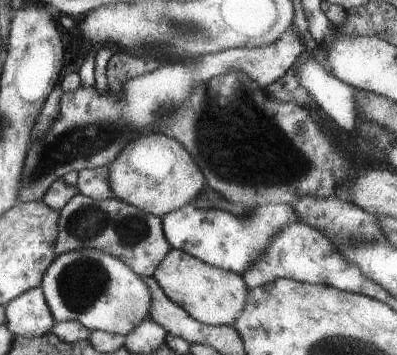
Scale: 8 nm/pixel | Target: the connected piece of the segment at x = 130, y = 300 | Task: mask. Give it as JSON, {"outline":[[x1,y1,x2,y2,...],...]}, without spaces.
{"outline":[[74,249,58,256,43,272,40,288,54,321,76,321,89,330,101,330,113,335,126,336,141,319,148,317,149,287,121,259,111,257,97,249]]}

